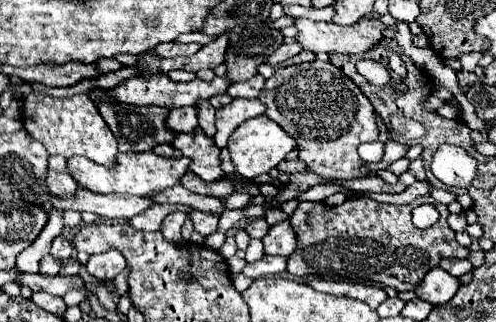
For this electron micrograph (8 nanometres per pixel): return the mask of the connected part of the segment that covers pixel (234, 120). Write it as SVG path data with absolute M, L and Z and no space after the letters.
M235 97L229 105L221 107L217 111L217 133L215 133L215 143L217 147L225 147L229 141L229 135L233 129L237 129L243 121L257 117L265 113L265 105L259 99L241 99Z

